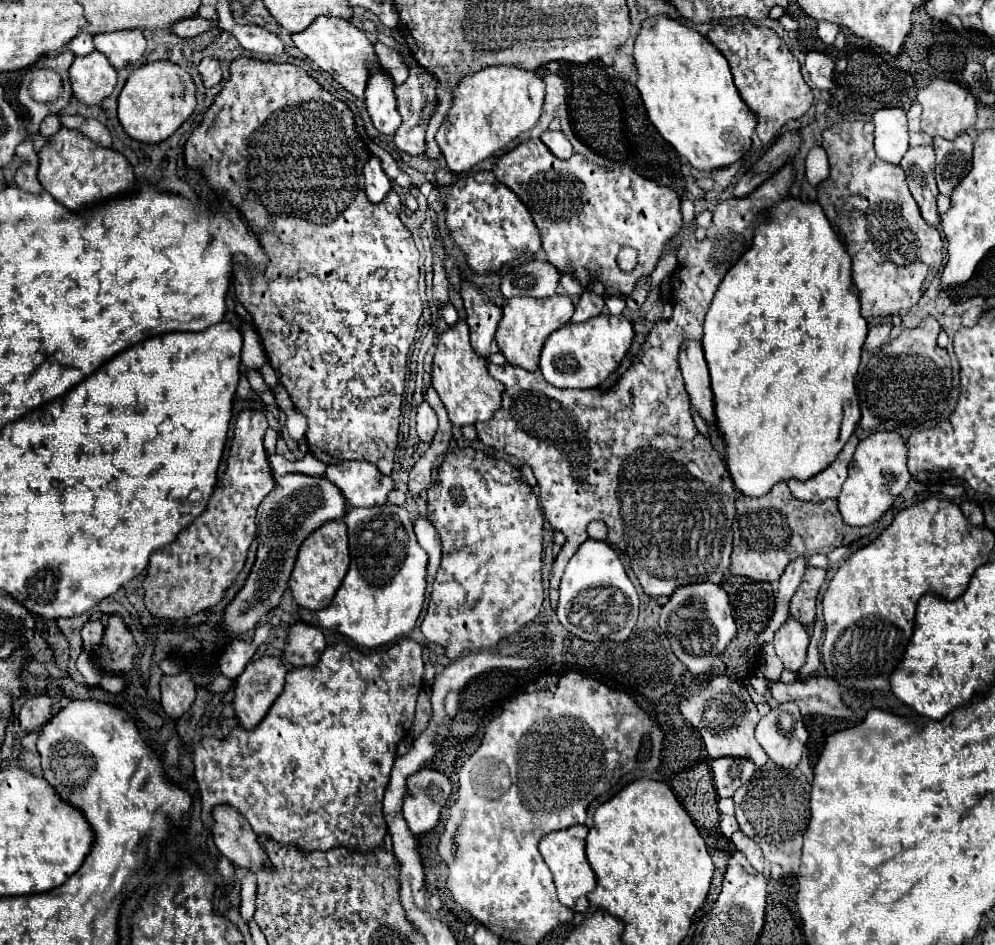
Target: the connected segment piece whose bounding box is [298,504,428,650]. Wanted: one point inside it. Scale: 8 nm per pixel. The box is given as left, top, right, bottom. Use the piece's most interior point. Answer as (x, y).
(382, 595)

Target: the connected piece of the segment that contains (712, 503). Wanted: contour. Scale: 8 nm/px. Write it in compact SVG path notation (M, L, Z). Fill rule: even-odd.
M786 162L786 166L784 166L782 170L778 170L772 178L768 178L762 186L758 186L750 196L746 196L746 198L730 198L730 200L718 204L718 206L714 208L714 220L712 220L712 226L708 228L706 240L698 242L696 236L694 236L694 228L692 228L690 224L684 224L682 232L676 234L676 238L670 240L670 242L666 244L666 252L668 252L668 248L670 248L670 250L676 250L676 258L678 258L678 262L680 262L680 266L674 270L674 278L670 278L670 286L674 286L674 288L672 288L672 302L674 302L672 318L670 318L668 322L658 322L658 324L654 324L654 328L650 330L650 334L648 334L646 342L642 344L640 352L634 356L632 366L630 366L628 372L618 380L616 388L606 390L606 392L602 392L602 390L564 390L564 388L550 386L550 384L544 380L544 376L542 376L540 370L528 372L528 370L522 370L520 366L510 366L510 364L504 364L504 366L494 366L494 364L490 364L490 366L488 366L488 368L490 368L490 374L492 374L496 380L500 380L500 382L504 384L506 390L504 390L504 394L502 394L502 406L500 406L500 410L496 410L494 418L492 418L490 422L478 422L478 424L476 424L478 438L480 438L486 446L496 448L496 450L506 452L506 454L512 454L512 456L518 456L518 458L522 458L526 464L530 464L530 468L534 470L534 476L536 476L536 480L538 480L538 486L540 486L540 502L542 502L542 508L544 508L544 516L548 518L548 522L550 522L556 530L560 530L560 532L566 536L566 544L564 544L564 548L560 550L560 554L558 554L558 558L556 558L556 562L554 562L554 566L552 566L552 572L550 572L549 600L550 604L552 604L552 608L556 608L558 604L560 578L562 578L562 574L564 574L564 568L566 568L568 560L574 556L576 548L578 548L582 542L586 542L586 526L588 526L588 522L592 522L592 520L604 520L606 526L608 526L608 534L614 534L616 530L620 530L620 532L618 532L620 540L610 540L610 542L620 542L620 558L622 558L622 562L626 562L626 564L634 570L636 578L640 580L642 590L644 590L650 598L656 598L656 600L658 600L658 598L666 598L666 596L670 596L676 588L686 586L686 584L694 584L694 582L706 582L706 580L710 580L710 582L714 582L714 584L720 584L720 582L724 580L724 574L726 574L728 566L730 566L730 552L732 552L732 528L730 528L730 526L732 526L732 520L734 520L734 514L728 514L728 508L734 508L734 502L736 502L736 496L738 496L738 494L734 492L734 484L732 484L732 482L730 482L730 486L722 486L722 482L724 482L724 484L728 482L728 470L726 470L726 466L724 466L722 460L720 460L720 462L714 462L714 454L710 454L710 444L708 444L706 440L700 440L700 432L698 432L698 428L696 428L696 424L694 424L694 418L692 418L692 412L690 412L690 398L688 398L688 394L686 394L686 390L684 390L682 374L680 374L680 368L678 368L678 348L680 348L680 344L682 344L686 338L688 338L688 340L700 340L700 338L702 338L702 320L704 320L704 314L708 312L708 306L710 306L710 302L712 302L712 296L714 296L718 284L722 282L724 274L730 270L730 266L734 266L736 260L752 246L754 232L756 232L756 228L762 224L762 220L764 220L764 212L770 210L770 208L774 208L780 200L786 200L786 198L792 196L792 194L790 194L790 186L792 186L792 182L794 182L794 176L796 176L796 172L794 172L792 162Z

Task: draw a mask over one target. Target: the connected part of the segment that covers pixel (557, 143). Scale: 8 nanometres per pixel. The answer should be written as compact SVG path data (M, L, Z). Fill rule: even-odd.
M546 130L542 136L540 136L540 140L548 146L548 150L556 156L556 158L560 158L560 160L564 160L564 158L570 158L572 156L572 146L570 146L570 142L566 140L566 136L560 132L560 130Z

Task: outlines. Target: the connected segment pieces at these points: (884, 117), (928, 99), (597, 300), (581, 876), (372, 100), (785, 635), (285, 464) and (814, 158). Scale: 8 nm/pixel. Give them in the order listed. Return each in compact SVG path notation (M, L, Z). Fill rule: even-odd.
M882 108L872 116L874 150L878 158L898 164L908 150L908 124L902 108Z
M934 78L924 90L918 92L918 102L922 104L922 130L932 138L942 136L946 140L954 140L958 134L970 130L976 122L976 98L954 82Z
M588 290L582 292L578 304L576 304L576 310L574 310L574 316L572 316L572 322L584 322L592 316L598 316L604 312L604 298L598 296L598 294L590 294Z
M570 826L566 830L558 830L552 834L546 834L540 840L540 854L544 858L544 862L548 864L552 876L554 876L554 884L556 884L556 892L558 892L558 900L574 910L574 912L588 912L588 898L586 894L592 892L596 888L596 874L592 872L588 860L586 860L586 852L584 852L584 840L588 836L588 828L586 826Z
M370 68L370 80L364 102L372 118L372 124L380 134L394 134L398 130L402 118L396 110L394 82L384 68Z
M788 618L776 632L772 646L776 650L776 656L782 660L784 668L800 670L800 666L806 662L808 642L810 642L810 636L806 628L794 618Z
M272 454L268 460L270 460L270 468L272 468L272 474L274 474L274 476L294 474L294 472L292 472L294 462L290 462L290 460L287 460L284 456L280 456L280 454Z
M812 148L808 158L806 158L806 178L808 182L818 188L830 174L830 166L828 166L828 156L824 152L824 148Z

